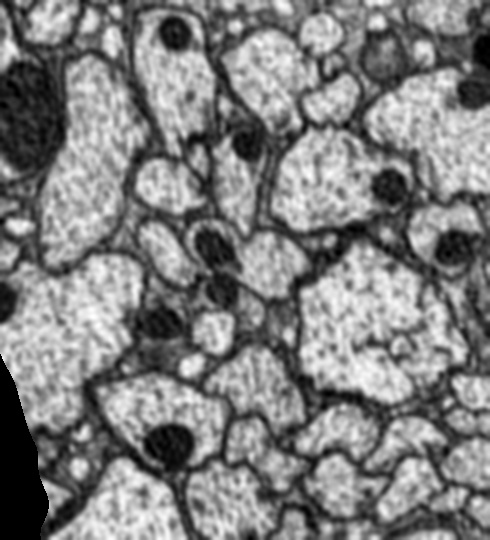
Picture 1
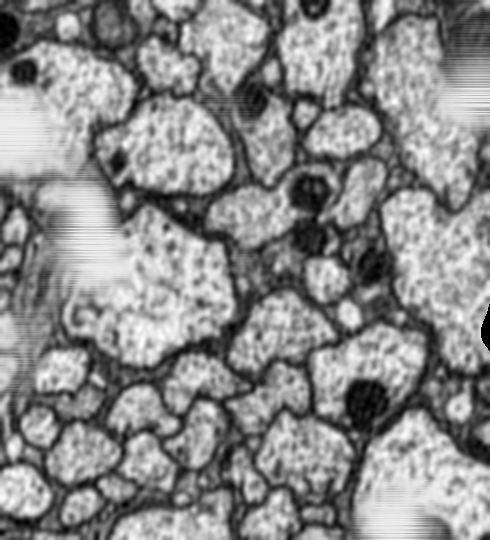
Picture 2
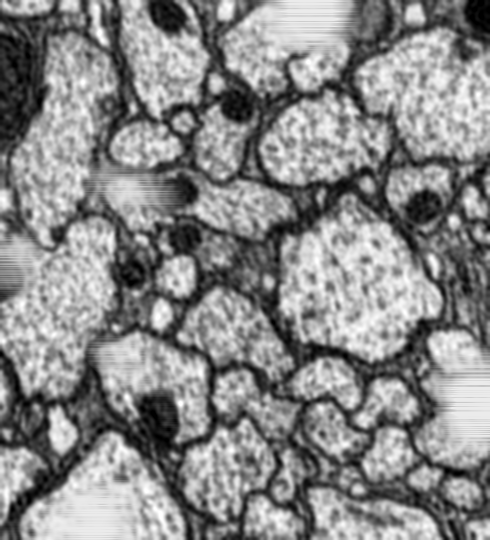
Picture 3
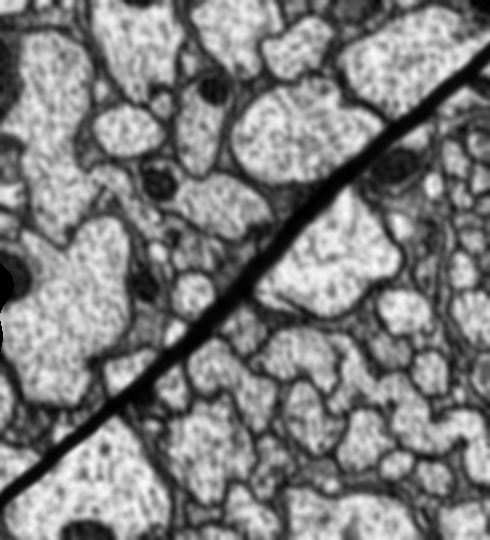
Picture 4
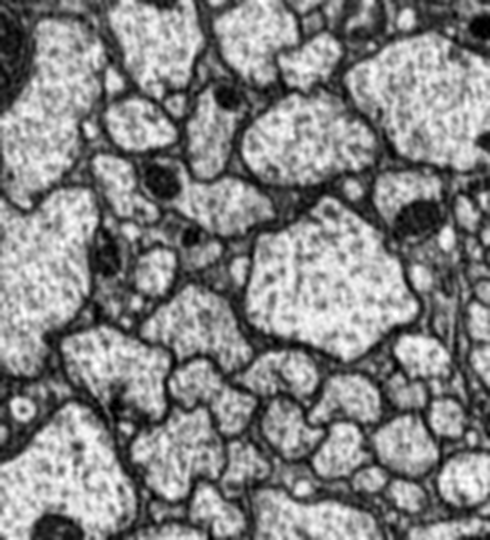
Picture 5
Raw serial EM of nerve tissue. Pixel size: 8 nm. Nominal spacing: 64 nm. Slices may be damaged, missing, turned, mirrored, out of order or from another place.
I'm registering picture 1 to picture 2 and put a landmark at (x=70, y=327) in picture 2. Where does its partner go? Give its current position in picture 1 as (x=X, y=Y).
(x=460, y=354)

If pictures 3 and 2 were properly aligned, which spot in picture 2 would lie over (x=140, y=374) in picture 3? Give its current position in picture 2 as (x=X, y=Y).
(x=380, y=362)

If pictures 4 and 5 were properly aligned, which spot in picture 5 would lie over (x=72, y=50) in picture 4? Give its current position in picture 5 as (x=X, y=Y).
(x=89, y=41)

